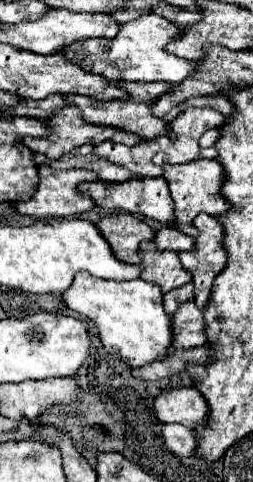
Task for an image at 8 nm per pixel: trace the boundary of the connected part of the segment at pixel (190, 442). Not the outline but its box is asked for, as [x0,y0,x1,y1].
[163,425,197,457]

